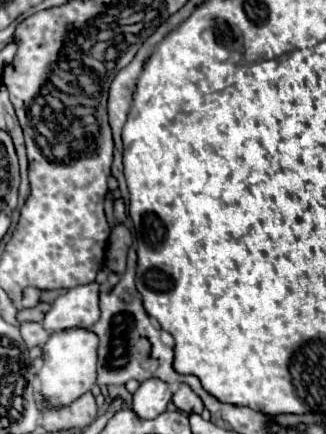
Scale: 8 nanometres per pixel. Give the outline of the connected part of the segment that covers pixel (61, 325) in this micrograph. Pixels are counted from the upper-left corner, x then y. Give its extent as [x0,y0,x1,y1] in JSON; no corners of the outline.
[42,284,100,332]

